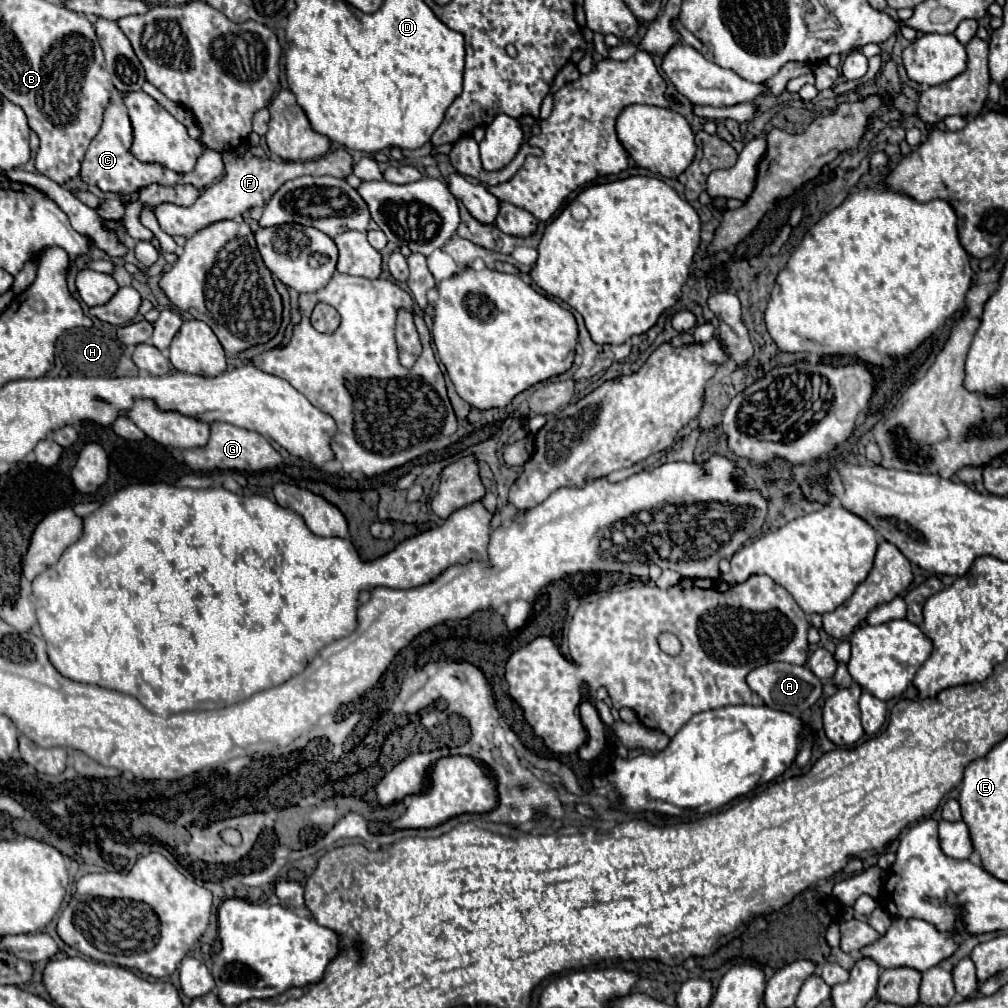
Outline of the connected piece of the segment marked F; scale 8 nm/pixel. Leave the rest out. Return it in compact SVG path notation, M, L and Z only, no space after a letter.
M345 148L333 150L319 160L307 160L307 162L277 162L271 158L245 160L245 158L233 158L231 154L223 154L223 160L225 160L225 176L221 180L217 180L215 184L211 184L209 188L205 188L201 192L199 200L191 208L179 208L175 204L161 204L159 208L155 208L155 216L157 216L157 222L163 232L167 232L169 236L183 234L183 236L191 238L193 234L207 228L209 224L215 224L221 220L239 220L243 216L243 212L255 208L255 206L265 206L269 202L269 198L287 180L297 178L297 176L329 174L335 178L347 178L349 174L353 174L353 156Z

